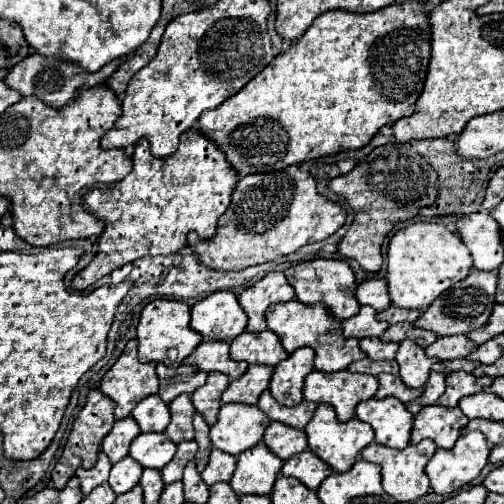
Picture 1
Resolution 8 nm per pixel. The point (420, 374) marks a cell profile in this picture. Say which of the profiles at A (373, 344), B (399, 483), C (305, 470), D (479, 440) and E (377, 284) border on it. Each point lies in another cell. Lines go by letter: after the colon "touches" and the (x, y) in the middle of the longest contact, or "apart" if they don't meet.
A: touches (397, 351)
B: apart
C: apart
D: apart
E: apart

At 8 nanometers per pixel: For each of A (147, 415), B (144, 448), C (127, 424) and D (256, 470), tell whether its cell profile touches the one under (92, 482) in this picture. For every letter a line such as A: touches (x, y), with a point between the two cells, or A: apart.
A: apart
B: apart
C: touches (106, 455)
D: apart

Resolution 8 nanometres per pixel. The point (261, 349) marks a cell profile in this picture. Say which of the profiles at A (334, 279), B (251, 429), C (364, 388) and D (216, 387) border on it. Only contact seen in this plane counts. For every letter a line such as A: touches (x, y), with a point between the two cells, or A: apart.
A: apart
B: apart
C: apart
D: apart

